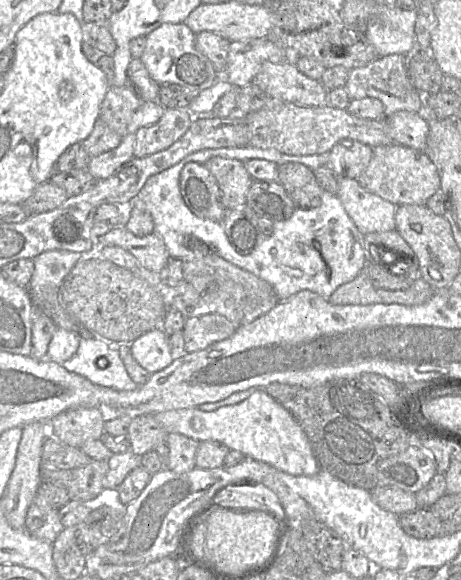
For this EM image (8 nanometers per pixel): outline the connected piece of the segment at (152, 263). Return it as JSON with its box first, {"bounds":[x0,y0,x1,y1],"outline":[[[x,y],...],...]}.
{"bounds":[97,227,171,275],"outline":[[[117,227],[97,239],[97,248],[100,246],[125,249],[134,255],[144,272],[152,275],[157,275],[171,258],[164,241],[156,232],[136,236],[126,227]]]}

